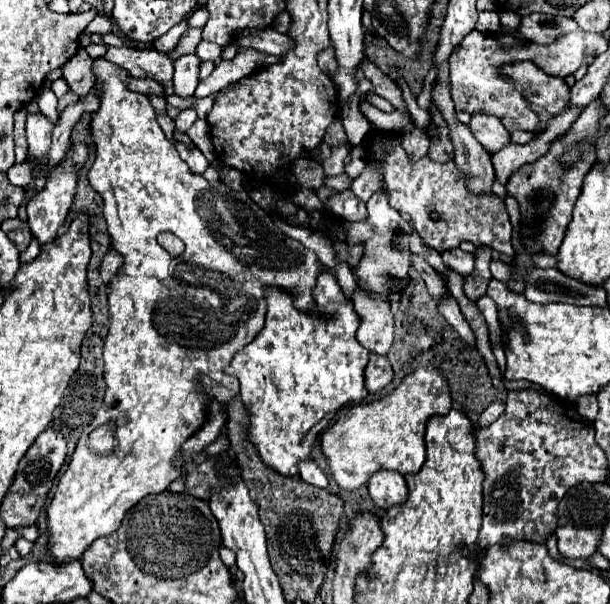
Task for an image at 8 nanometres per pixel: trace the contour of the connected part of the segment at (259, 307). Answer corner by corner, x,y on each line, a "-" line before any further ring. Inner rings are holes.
98,57
94,59
92,63
92,73
96,77
96,85
94,85
94,91
98,93
98,99
100,99
100,107
92,113
92,121
90,121
90,131
92,131
92,141
94,141
94,147
96,147
96,161
94,165
90,167
88,171
88,181
92,185
92,189
96,193
100,193
100,197
104,199
104,217
108,221
108,233
110,233
110,243
112,247
122,253
124,257
124,267
120,269
120,273
112,279
110,283
110,289
108,289
108,307
110,307
110,315
112,315
112,321
110,321
110,331
108,331
108,337
106,337
106,343
104,343
104,381
106,381
106,397
104,397
104,403
102,407
98,409
94,421
98,425
98,421
108,421
112,427
114,427
114,435
118,439
118,445
114,449
112,455
108,457
100,457
100,455
94,455
88,451
86,447
86,435
92,431
88,429
82,439
78,441
76,445
76,451
68,463
68,469
64,471
64,475
60,477
60,483
58,483
58,489
54,493
54,499
46,511
46,527
48,527
48,555
56,561
66,561
66,559
80,559
84,549
88,549
96,539
100,537
108,537
112,535
126,511
136,505
144,495
152,495
152,493
160,493
164,491
174,479
182,477
182,473
178,471
178,467
174,465
174,459
180,451
180,445
194,433
194,429
198,429
202,423
204,423
204,417
206,417
206,405
210,399
216,399
220,403
230,403
236,395
238,395
238,379
232,377
232,375
226,375
224,369
230,365
232,357
236,355
236,351
240,351
244,345
248,345
256,333
264,327
264,317
266,317
266,301
264,301
264,295
262,295
262,287
264,285
278,285
282,289
290,289
294,293
294,305
298,309
308,309
312,311
314,309
314,299
312,299
312,287
316,285
316,271
322,271
322,263
316,261
316,253
306,249
300,241
294,241
290,239
288,235
284,235
276,223
272,221
270,213
264,211
262,207
258,207
248,195
246,191
232,191
230,187
226,187
222,181
206,181
204,177
200,175
194,175
190,173
188,165
178,157
178,151
174,147
174,143
170,143
158,121
156,121
156,113
154,113
154,107
150,103
150,99
146,95
140,95
140,93
134,93
128,89
126,81
132,79
132,75
122,69
120,65
114,65
110,61
106,61
104,57
-
162,231
170,231
174,233
176,237
180,237
186,245
186,251
180,255
180,257
172,257
168,251
164,251
164,247
156,241
156,237
162,233

